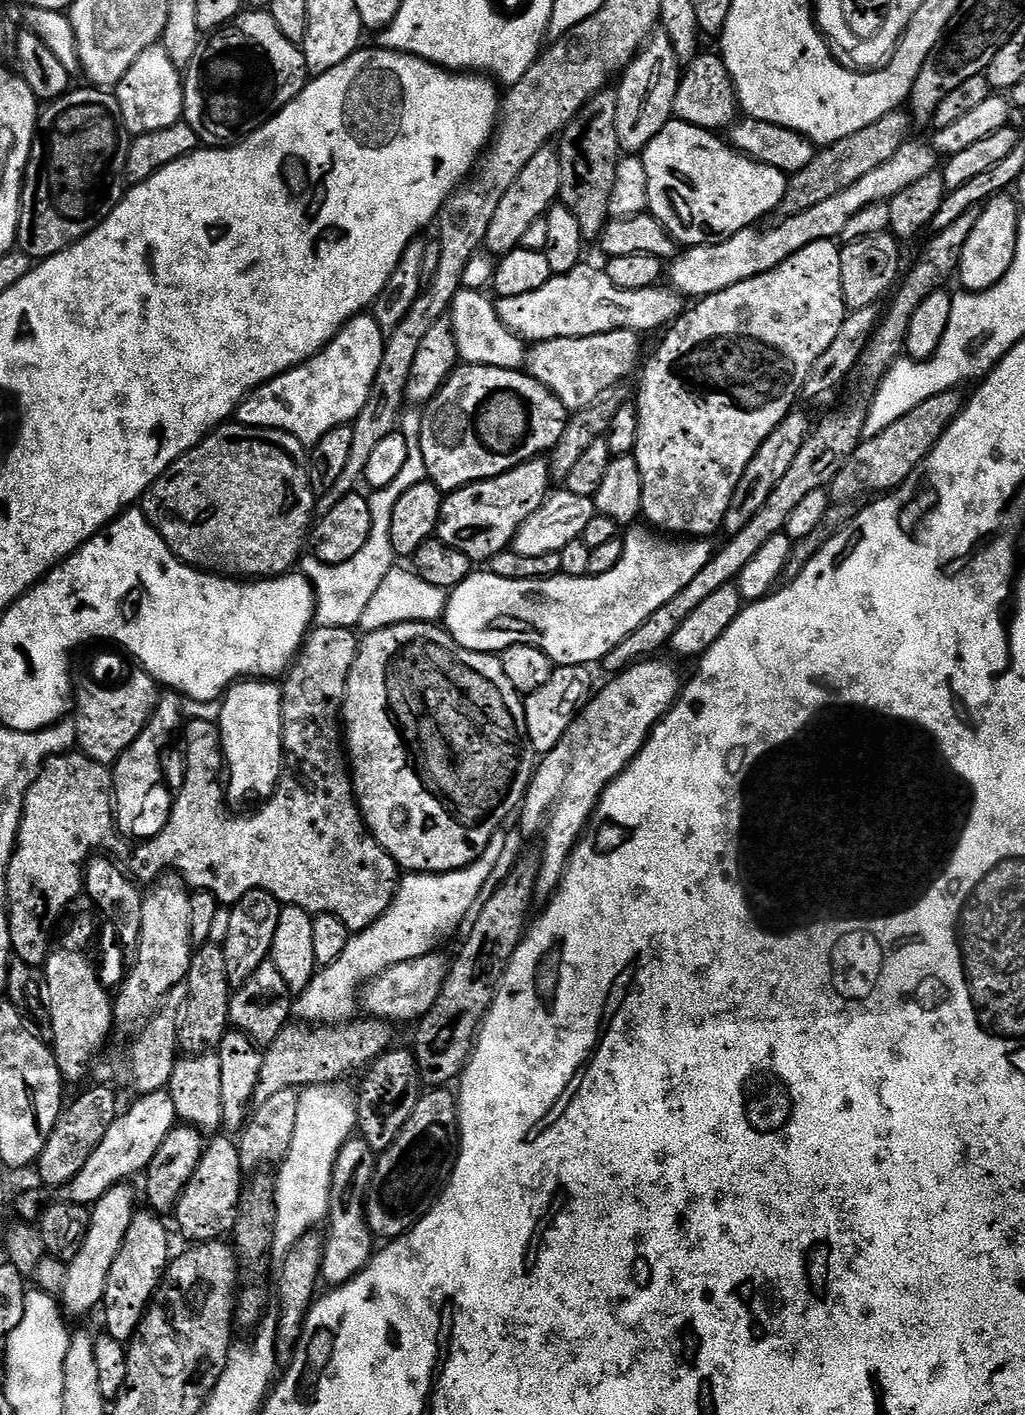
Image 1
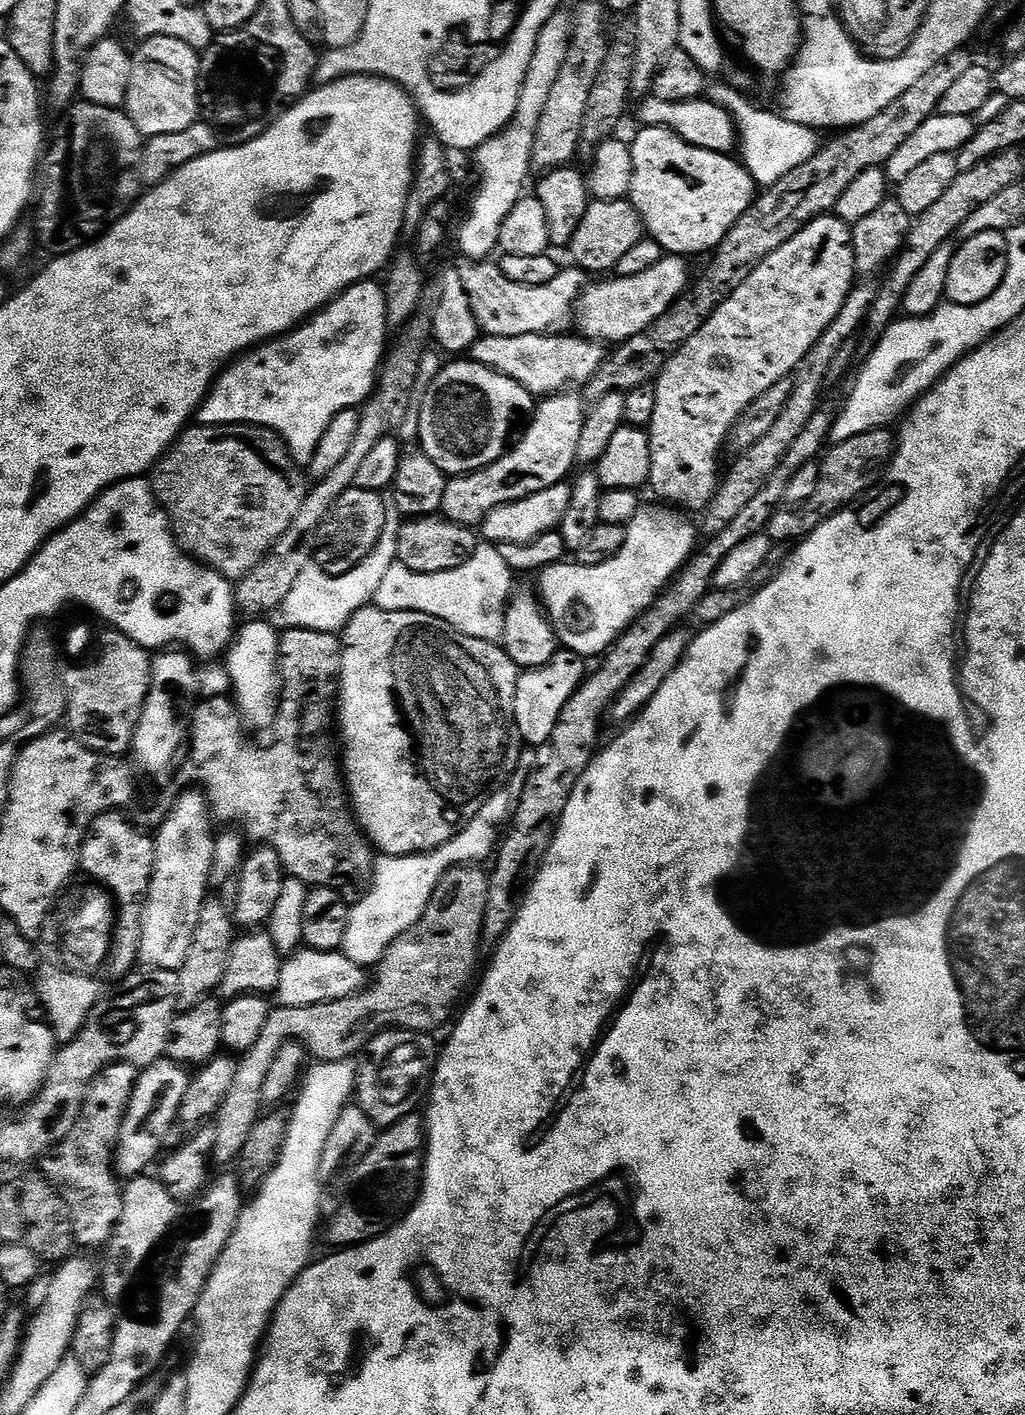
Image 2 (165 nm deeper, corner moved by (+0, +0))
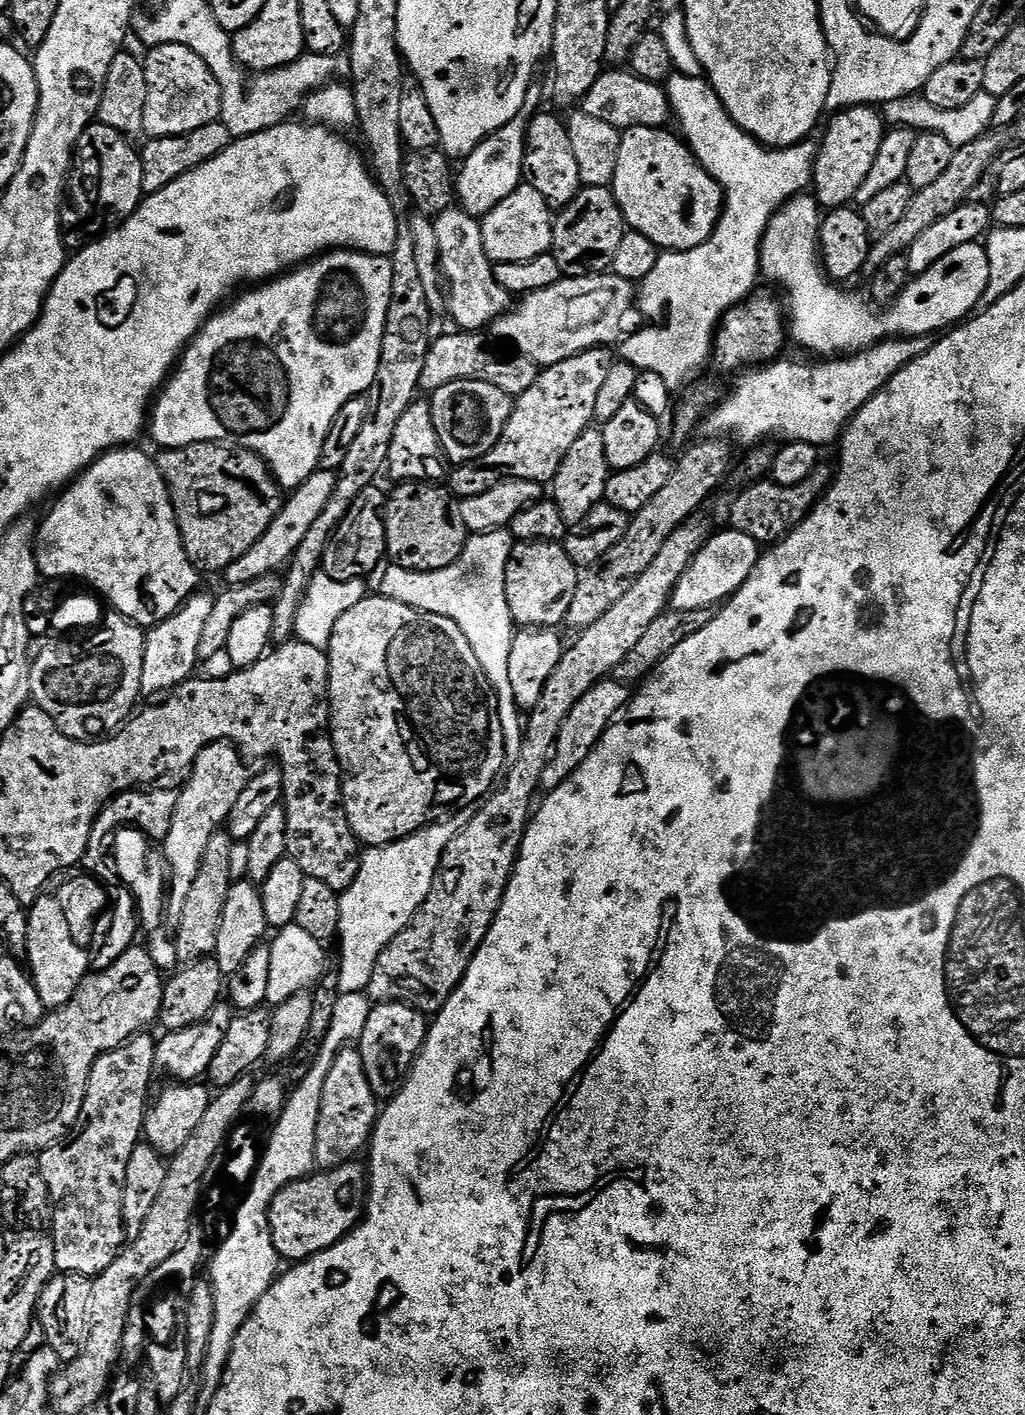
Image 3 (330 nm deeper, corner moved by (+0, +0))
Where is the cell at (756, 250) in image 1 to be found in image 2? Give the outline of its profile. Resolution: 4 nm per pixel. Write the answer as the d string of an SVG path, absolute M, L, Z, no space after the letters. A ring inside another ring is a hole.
M665 255L658 266L650 266L643 274L633 276L616 276L615 278L600 278L597 284L589 283L581 292L574 309L574 328L586 340L599 340L608 346L623 344L645 332L655 320L662 318L666 310L685 293L690 284L688 278L689 261L683 256Z

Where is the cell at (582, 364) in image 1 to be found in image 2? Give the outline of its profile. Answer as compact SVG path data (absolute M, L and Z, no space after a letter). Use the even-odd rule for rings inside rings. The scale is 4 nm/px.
M522 334L521 336L481 335L472 343L471 359L485 364L506 378L514 378L533 397L547 398L569 386L583 386L602 366L606 348L599 340L586 340L579 334Z

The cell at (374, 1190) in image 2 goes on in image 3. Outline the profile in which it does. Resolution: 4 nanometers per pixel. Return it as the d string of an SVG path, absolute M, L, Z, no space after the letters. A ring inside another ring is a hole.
M360 1162L320 1170L288 1184L272 1199L268 1211L270 1234L276 1253L285 1261L303 1262L333 1248L360 1223L366 1212L369 1193L370 1172Z

